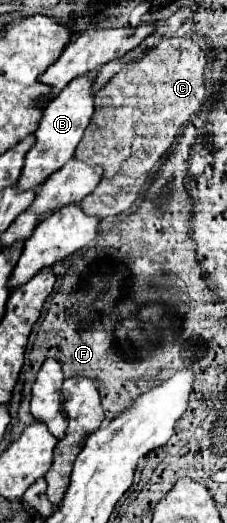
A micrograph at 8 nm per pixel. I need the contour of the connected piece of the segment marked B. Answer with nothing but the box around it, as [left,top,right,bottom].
[18,71,98,191]

